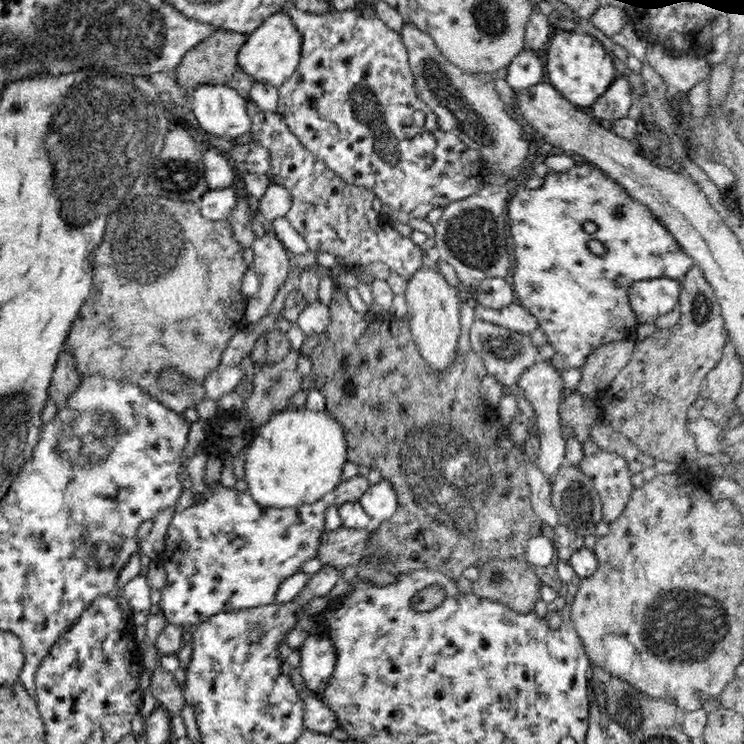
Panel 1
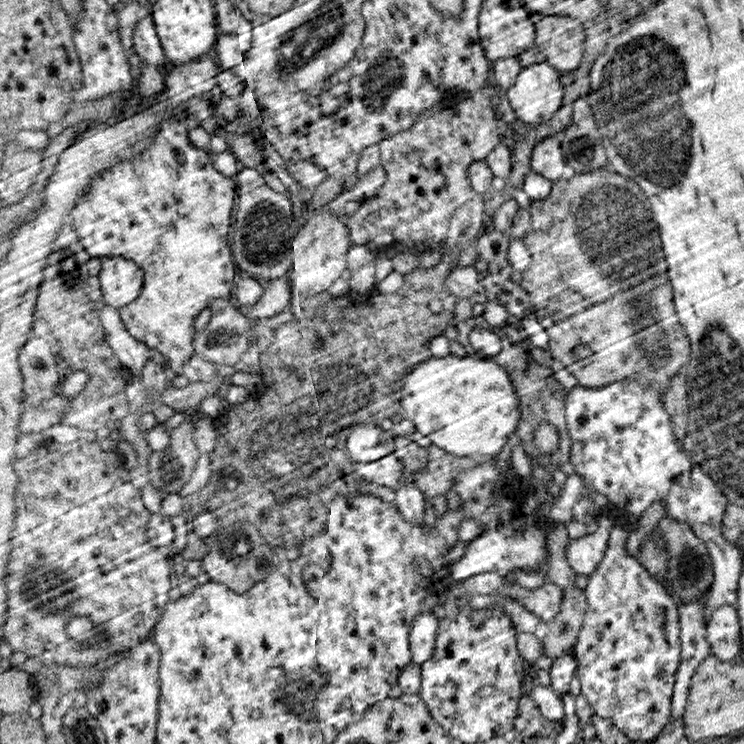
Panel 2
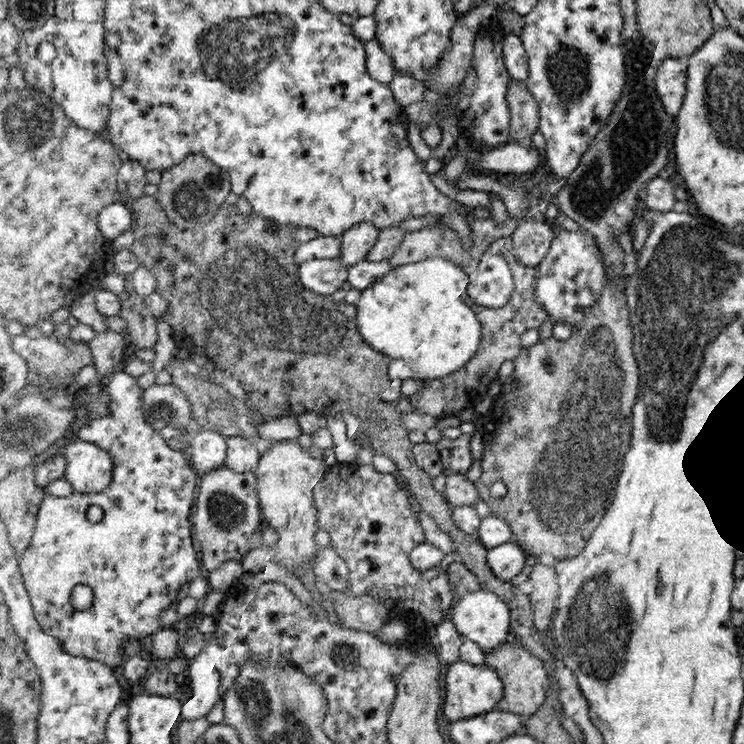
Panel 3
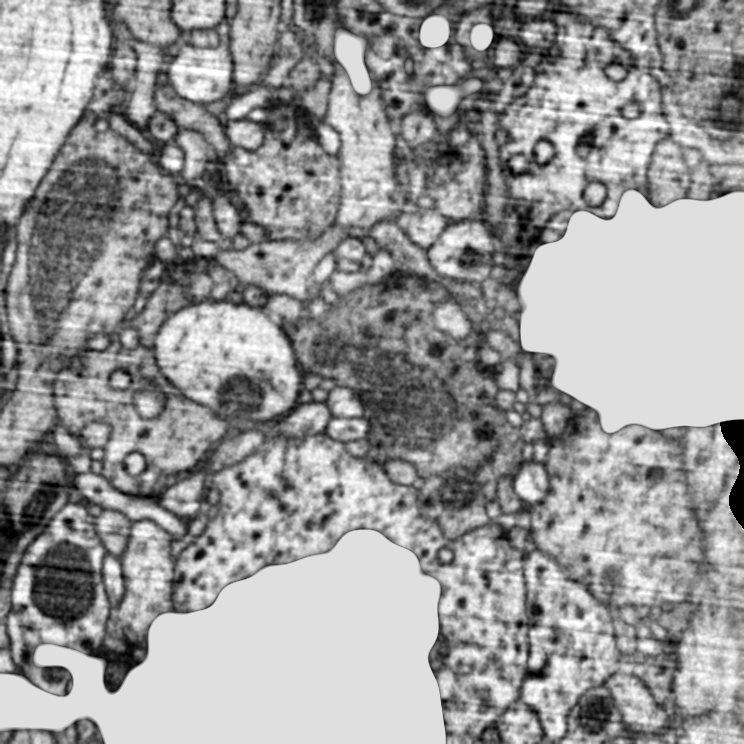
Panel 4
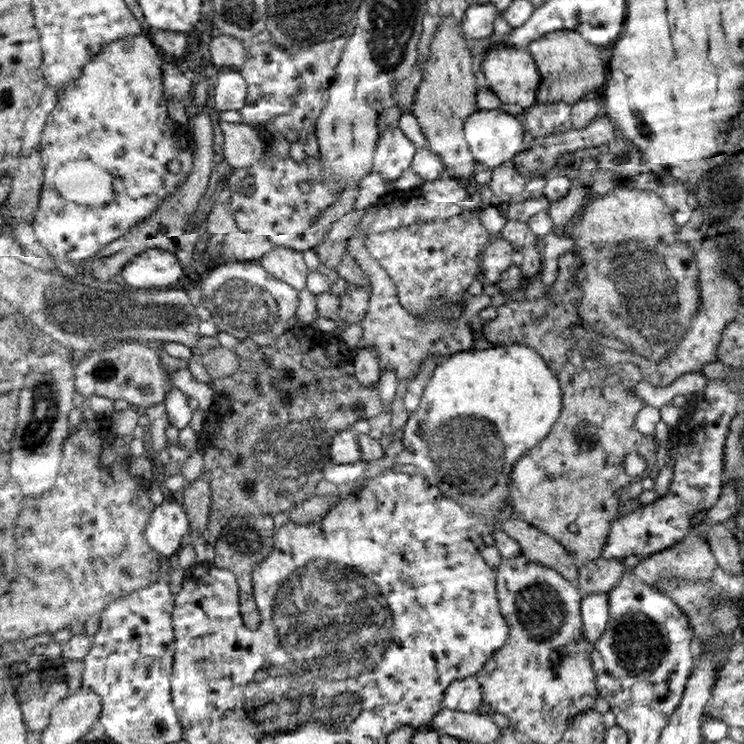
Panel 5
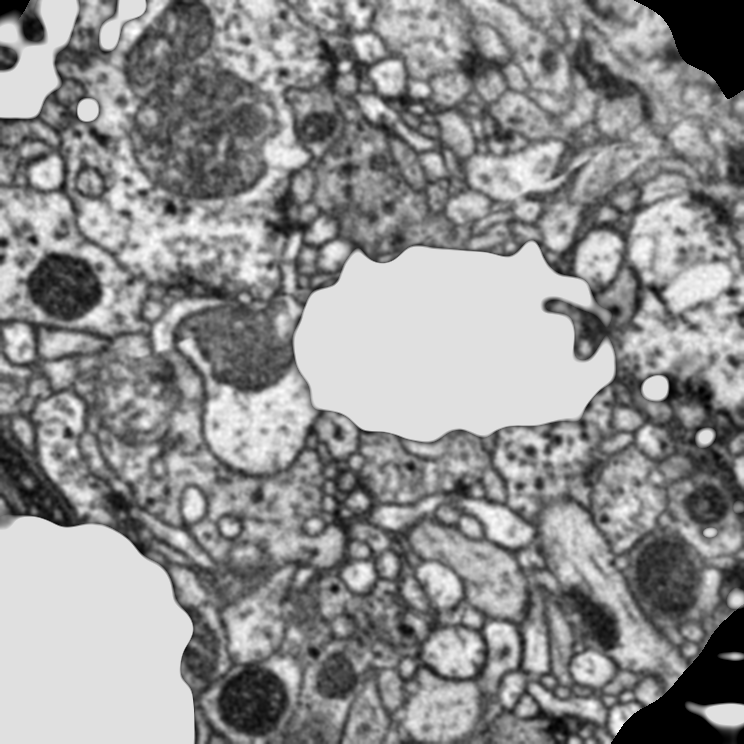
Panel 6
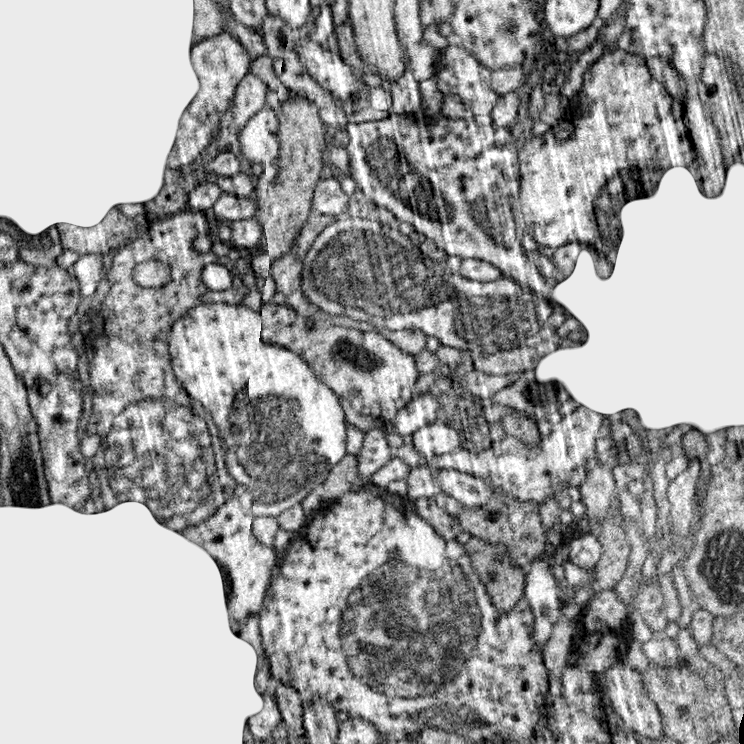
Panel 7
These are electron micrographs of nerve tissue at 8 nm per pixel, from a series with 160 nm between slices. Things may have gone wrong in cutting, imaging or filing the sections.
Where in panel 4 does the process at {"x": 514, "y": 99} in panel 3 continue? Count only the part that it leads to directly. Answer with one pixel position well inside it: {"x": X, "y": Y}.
{"x": 112, "y": 528}

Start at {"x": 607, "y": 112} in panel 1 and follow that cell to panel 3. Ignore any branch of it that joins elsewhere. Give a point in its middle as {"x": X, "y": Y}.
{"x": 120, "y": 735}

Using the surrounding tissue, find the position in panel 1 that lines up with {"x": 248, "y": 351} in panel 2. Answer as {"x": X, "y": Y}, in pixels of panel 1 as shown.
{"x": 497, "y": 363}

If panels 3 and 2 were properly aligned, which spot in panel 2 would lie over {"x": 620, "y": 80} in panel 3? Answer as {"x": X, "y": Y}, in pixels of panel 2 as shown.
{"x": 670, "y": 624}

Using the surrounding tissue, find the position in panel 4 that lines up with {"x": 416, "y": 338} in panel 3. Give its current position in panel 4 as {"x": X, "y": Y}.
{"x": 242, "y": 334}

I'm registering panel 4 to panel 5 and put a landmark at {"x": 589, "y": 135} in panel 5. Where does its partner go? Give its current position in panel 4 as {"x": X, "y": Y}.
{"x": 113, "y": 73}

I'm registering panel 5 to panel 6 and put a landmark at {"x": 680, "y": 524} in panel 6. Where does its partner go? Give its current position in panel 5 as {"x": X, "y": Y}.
{"x": 269, "y": 20}

